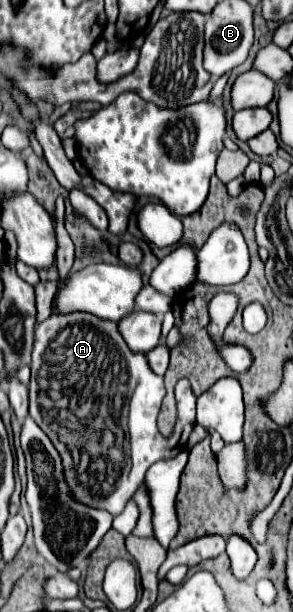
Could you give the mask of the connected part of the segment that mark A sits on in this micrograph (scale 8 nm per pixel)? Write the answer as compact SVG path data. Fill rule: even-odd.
M71 313L51 315L35 329L29 415L61 453L67 483L85 505L119 515L143 483L147 469L185 449L195 425L195 395L187 379L175 385L175 393L179 417L173 433L165 437L157 429L157 415L165 397L163 377L151 373L143 353L129 351L117 323L87 313Z

